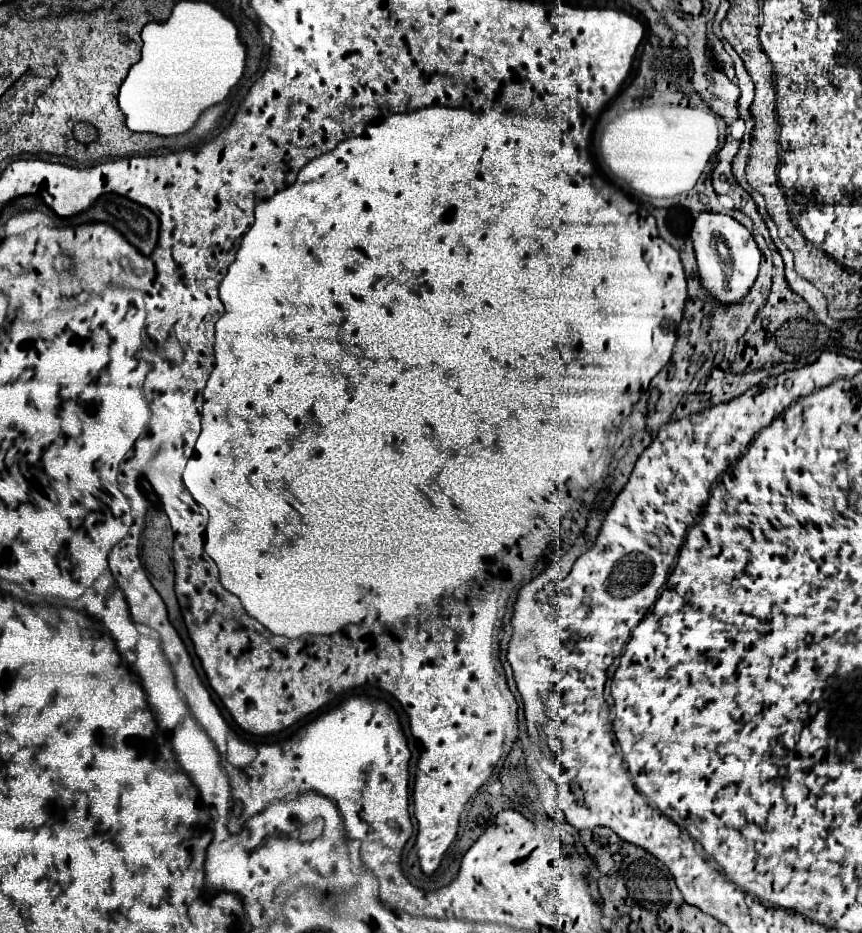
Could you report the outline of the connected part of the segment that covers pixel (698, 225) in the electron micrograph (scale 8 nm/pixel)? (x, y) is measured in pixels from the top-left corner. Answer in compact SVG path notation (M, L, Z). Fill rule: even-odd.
M702 212L694 220L694 228L690 236L698 258L700 286L712 298L716 298L718 304L740 304L758 278L760 256L762 256L750 230L730 216Z

